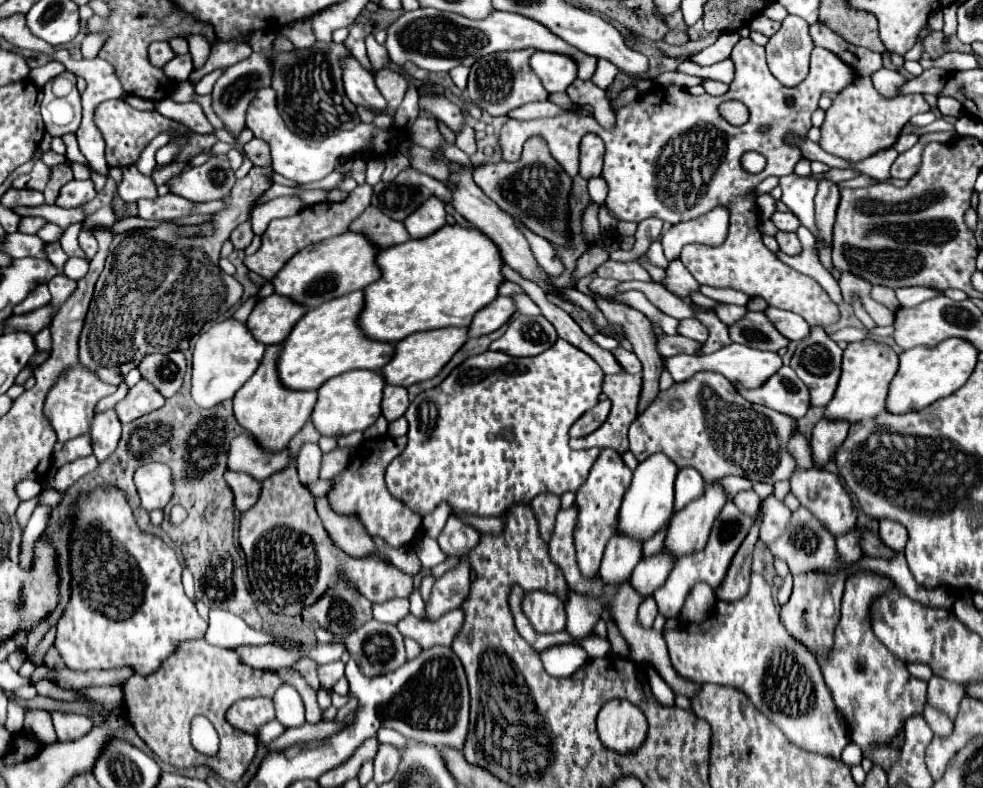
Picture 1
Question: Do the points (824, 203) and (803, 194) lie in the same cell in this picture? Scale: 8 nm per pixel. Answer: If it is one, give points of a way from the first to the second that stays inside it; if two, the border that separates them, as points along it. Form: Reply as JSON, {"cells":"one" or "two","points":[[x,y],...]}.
{"cells":"two","points":[[818,183],[817,193],[814,199],[814,209],[815,218],[818,226],[819,238]]}

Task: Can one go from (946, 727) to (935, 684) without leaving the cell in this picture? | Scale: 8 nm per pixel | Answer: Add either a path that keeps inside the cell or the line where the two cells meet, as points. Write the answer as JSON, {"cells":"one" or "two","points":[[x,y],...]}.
{"cells":"two","points":[[926,701],[931,703],[933,706],[940,708],[942,711],[945,711],[949,715],[949,718],[951,718],[952,721],[954,721]]}

